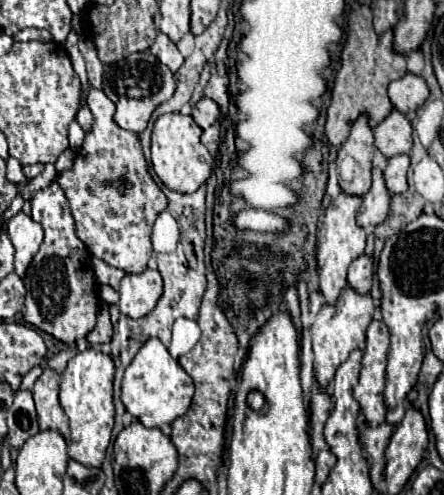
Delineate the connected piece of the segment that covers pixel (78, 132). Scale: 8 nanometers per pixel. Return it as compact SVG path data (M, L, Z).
M73 121L71 127L69 127L69 143L71 143L71 149L73 149L73 151L79 151L79 149L81 149L81 145L83 145L83 137L85 137L83 129L79 127L77 121Z

